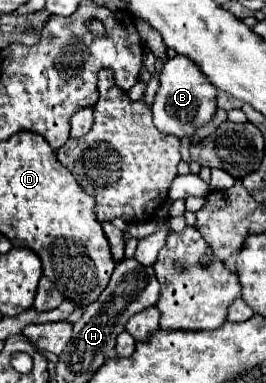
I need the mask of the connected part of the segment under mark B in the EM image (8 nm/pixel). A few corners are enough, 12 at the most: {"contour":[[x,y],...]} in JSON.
{"contour":[[189,57],[169,59],[153,101],[159,131],[191,137],[217,89]]}

